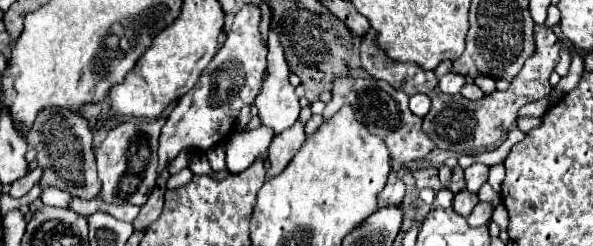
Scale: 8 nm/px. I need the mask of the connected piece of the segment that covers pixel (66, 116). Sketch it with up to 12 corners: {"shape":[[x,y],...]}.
{"shape":[[43,110],[25,140],[41,188],[95,198],[93,134],[81,114]]}

